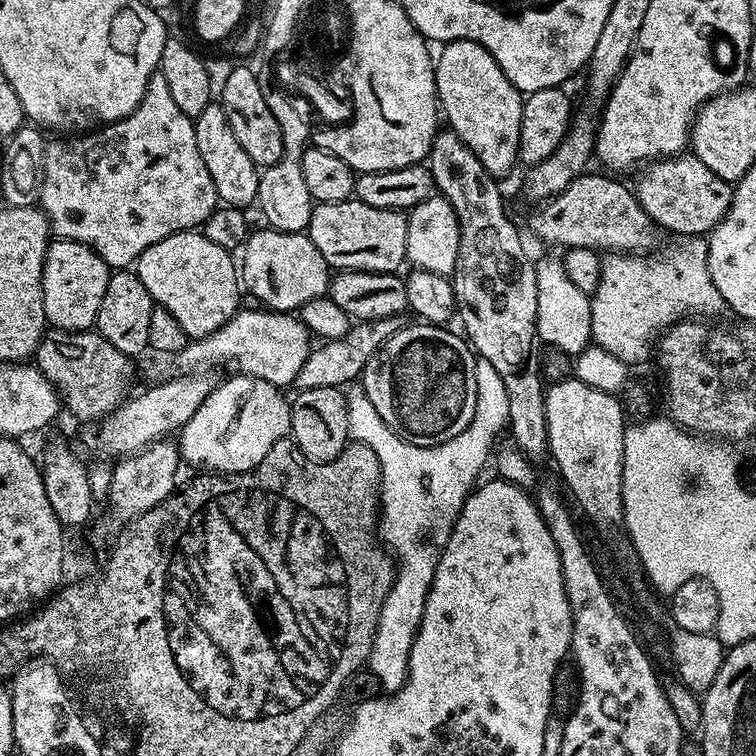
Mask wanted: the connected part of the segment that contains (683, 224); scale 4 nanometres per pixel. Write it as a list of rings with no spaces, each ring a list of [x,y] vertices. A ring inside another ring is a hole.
[[[695,154],[669,156],[649,163],[644,170],[645,172],[637,178],[636,184],[634,183],[638,202],[642,210],[646,210],[646,214],[656,223],[657,229],[664,231],[665,228],[668,232],[674,232],[672,234],[677,237],[704,236],[711,232],[714,226],[718,226],[718,222],[726,214],[732,201],[733,185],[727,180],[718,178],[718,174],[714,174],[714,170],[710,170],[710,166],[706,166],[706,162],[699,160]]]

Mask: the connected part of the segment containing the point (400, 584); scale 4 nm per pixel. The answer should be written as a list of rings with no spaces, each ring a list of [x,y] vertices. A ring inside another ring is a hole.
[[[477,363],[476,405],[470,426],[466,426],[462,434],[450,438],[450,442],[427,448],[414,446],[396,436],[394,430],[382,422],[370,398],[366,398],[363,387],[349,387],[346,395],[348,435],[355,443],[370,446],[380,463],[378,536],[398,565],[393,584],[382,602],[366,665],[377,676],[383,691],[391,694],[408,681],[410,650],[420,629],[441,551],[456,524],[456,517],[460,515],[460,507],[468,501],[469,492],[477,487],[481,479],[480,471],[493,455],[496,435],[505,431],[508,403],[506,390],[500,387],[498,374],[490,365]]]

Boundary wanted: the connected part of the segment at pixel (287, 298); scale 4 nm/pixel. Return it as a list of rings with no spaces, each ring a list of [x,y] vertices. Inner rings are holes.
[[[261,226],[242,245],[244,261],[238,264],[245,289],[252,291],[253,301],[273,312],[295,313],[306,302],[328,294],[330,265],[322,258],[322,250],[304,232],[280,232]]]

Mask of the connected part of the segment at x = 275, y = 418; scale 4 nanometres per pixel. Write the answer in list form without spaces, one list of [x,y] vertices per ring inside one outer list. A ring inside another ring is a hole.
[[[232,374],[229,380],[221,379],[216,388],[198,406],[194,418],[186,422],[178,433],[180,459],[196,470],[207,470],[212,474],[251,472],[270,454],[274,442],[285,439],[291,433],[289,397],[262,378],[243,374]],[[258,408],[264,413],[259,420]]]

